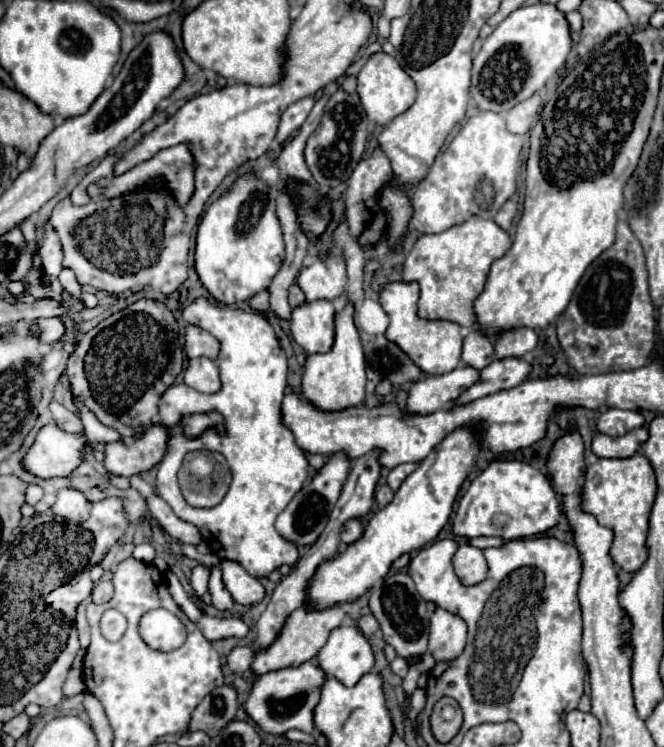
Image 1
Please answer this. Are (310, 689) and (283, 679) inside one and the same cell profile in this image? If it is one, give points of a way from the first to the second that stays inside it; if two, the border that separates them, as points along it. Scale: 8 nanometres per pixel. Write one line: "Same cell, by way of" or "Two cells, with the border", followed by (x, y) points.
Same cell, by way of (297, 681)

